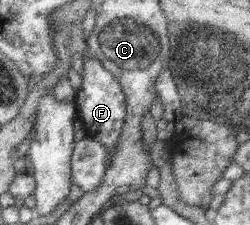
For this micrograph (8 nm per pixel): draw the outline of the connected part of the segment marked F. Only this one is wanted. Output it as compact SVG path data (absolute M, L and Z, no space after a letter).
M84 59L80 87L75 91L74 104L84 135L107 147L106 164L110 161L115 141L126 117L125 95L118 80L97 59Z

